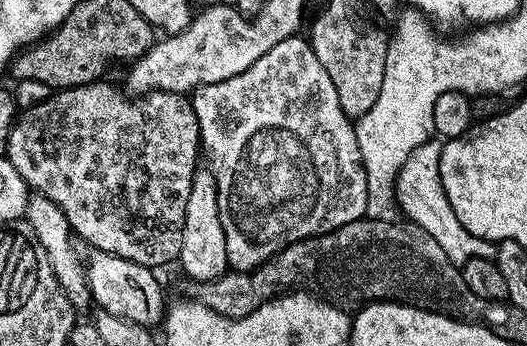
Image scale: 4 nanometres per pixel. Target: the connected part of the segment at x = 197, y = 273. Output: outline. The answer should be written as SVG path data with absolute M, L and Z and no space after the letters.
M210 169L196 170L191 182L189 205L185 205L185 225L177 263L178 266L183 266L184 273L189 278L196 279L196 284L199 285L220 279L229 270L225 253L225 229L221 229L221 213L217 205L215 174Z

